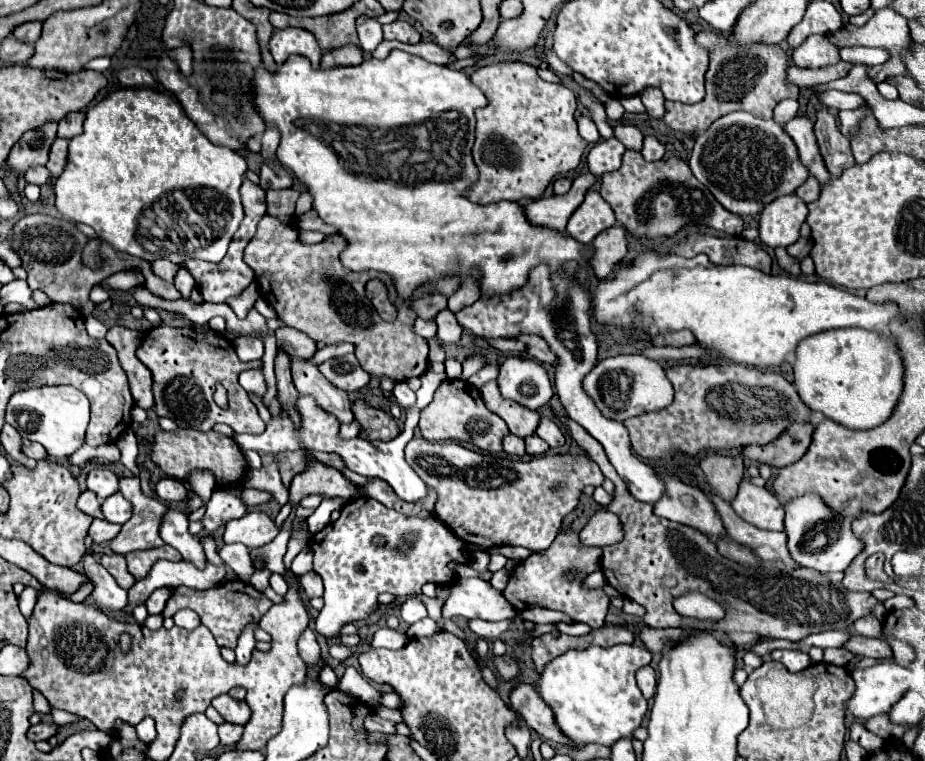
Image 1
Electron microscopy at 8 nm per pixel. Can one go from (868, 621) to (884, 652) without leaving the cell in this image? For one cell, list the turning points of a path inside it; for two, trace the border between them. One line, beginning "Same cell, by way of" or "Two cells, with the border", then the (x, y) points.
Two cells, with the border (854, 633), (861, 635), (862, 637), (867, 637), (869, 639), (882, 639), (884, 637)

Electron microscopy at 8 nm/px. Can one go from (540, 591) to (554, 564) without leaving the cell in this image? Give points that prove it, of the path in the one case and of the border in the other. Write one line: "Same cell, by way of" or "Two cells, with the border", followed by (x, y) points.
Same cell, by way of (545, 577)

